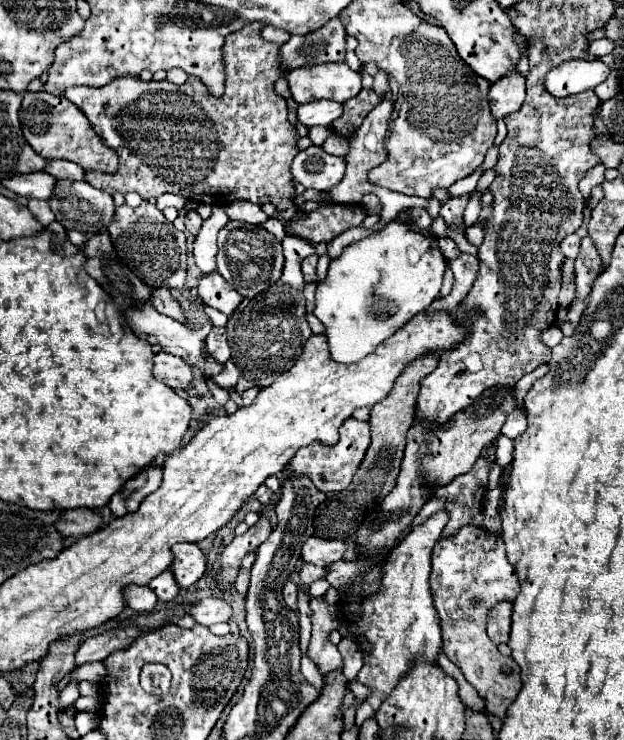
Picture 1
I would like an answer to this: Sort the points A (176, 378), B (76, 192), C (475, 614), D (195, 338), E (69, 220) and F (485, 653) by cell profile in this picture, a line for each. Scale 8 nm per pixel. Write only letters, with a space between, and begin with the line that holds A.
A
B E
C F
D

